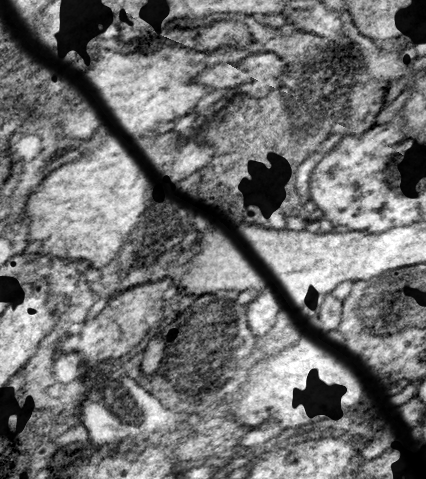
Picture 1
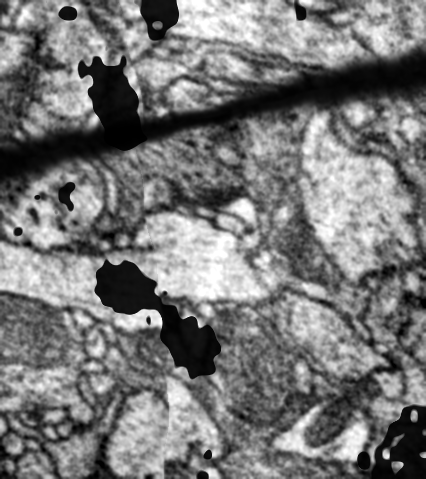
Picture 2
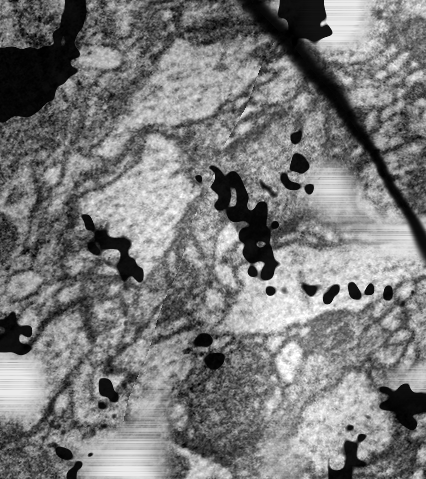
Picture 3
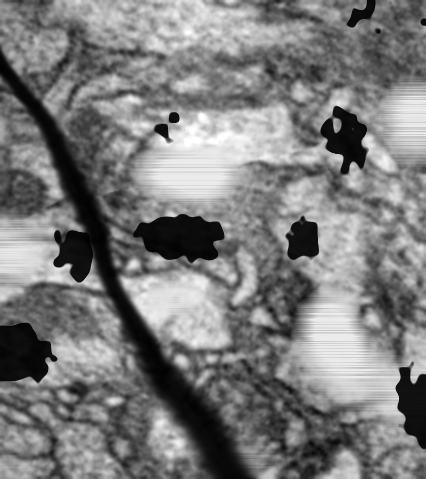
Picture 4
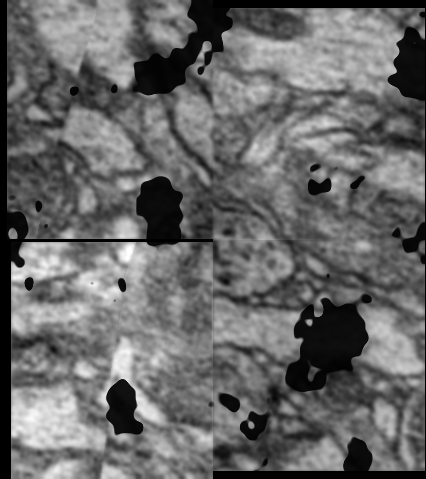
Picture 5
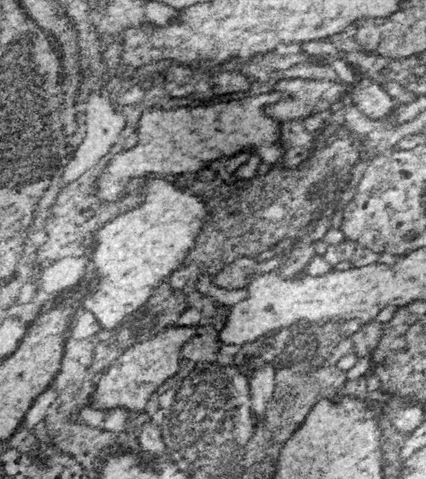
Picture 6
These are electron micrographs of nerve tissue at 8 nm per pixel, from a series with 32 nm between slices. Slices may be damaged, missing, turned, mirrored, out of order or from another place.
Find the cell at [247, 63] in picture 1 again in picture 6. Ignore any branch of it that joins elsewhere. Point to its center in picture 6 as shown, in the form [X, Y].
[305, 97]

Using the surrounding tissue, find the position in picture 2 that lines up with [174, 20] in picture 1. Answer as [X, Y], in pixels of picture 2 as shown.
[280, 57]

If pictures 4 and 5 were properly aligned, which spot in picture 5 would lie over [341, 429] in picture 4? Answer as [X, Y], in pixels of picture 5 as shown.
[123, 196]

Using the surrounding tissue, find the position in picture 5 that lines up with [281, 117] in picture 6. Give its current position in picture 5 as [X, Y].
[349, 168]

